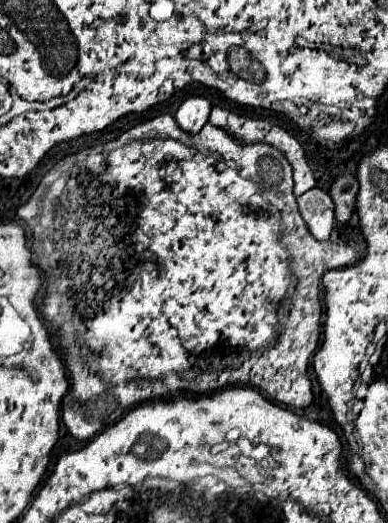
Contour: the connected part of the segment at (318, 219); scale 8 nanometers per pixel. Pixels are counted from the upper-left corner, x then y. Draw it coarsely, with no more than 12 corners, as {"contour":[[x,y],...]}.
{"contour":[[314,186],[298,198],[312,236],[328,240],[334,204]]}

